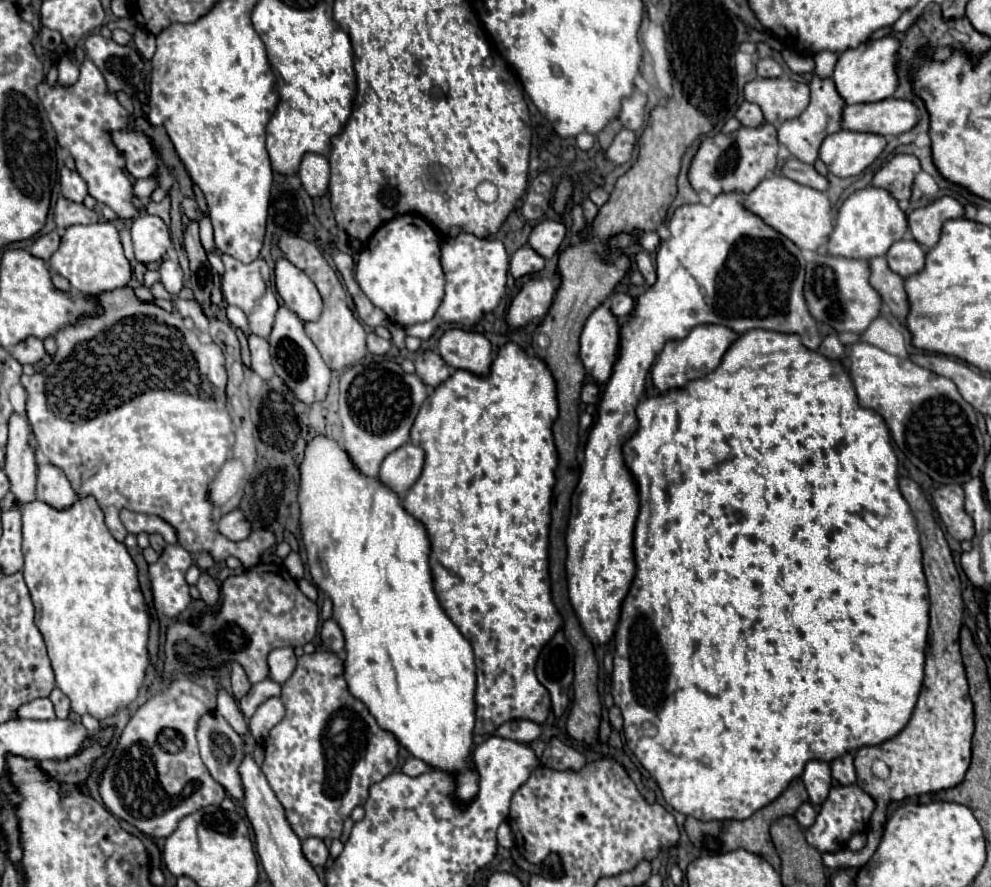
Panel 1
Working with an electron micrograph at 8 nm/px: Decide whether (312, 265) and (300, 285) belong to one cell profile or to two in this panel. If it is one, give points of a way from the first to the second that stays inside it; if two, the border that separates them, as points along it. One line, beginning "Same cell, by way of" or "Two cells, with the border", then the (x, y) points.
Two cells, with the border (283, 257), (310, 277), (310, 280), (314, 282), (322, 297), (323, 312), (320, 319), (315, 322), (305, 323)

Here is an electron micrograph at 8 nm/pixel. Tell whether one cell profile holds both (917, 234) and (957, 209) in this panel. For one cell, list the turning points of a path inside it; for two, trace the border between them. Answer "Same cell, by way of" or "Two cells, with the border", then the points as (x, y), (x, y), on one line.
Same cell, by way of (931, 238), (939, 205)

